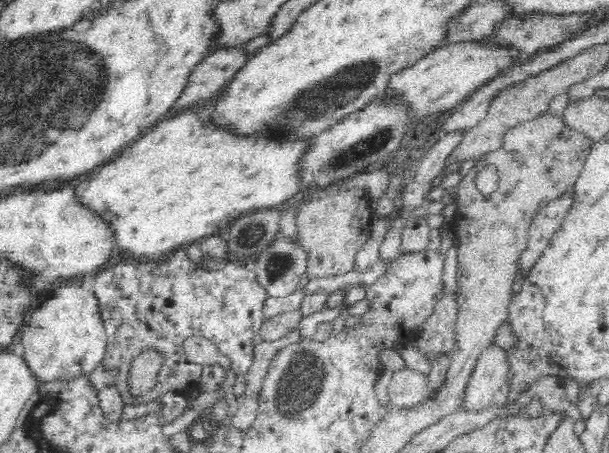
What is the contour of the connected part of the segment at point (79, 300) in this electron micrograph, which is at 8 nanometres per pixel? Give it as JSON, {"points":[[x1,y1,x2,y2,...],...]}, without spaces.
{"points":[[69,280,53,287,51,297,31,310,33,315,29,314,31,319,26,319,19,338,24,347,24,358,41,382,71,378,81,373,90,375,101,364,107,345,100,303,94,290,89,291]]}

